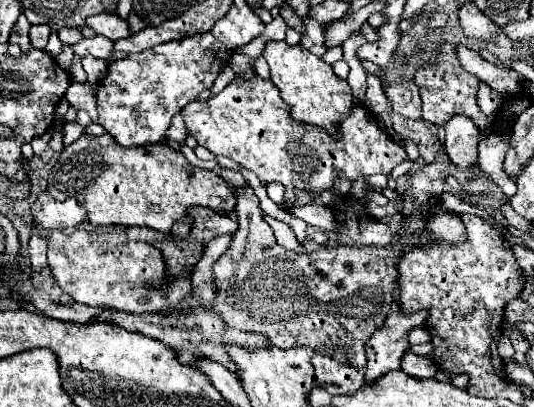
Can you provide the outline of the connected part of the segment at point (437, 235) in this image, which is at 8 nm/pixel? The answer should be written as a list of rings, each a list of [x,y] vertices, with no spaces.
[[[245,187],[237,193],[237,215],[239,229],[233,235],[231,247],[219,257],[213,265],[213,283],[215,283],[215,301],[211,309],[233,329],[245,333],[261,333],[269,337],[269,343],[281,349],[291,347],[311,347],[315,353],[325,353],[327,357],[335,357],[343,365],[353,365],[363,369],[367,365],[365,357],[365,341],[373,335],[373,331],[385,321],[391,305],[393,305],[393,289],[399,277],[397,263],[401,259],[403,243],[423,243],[443,241],[443,243],[461,243],[465,241],[465,225],[453,211],[437,211],[431,221],[429,233],[421,237],[413,237],[409,241],[393,241],[387,249],[379,247],[321,247],[313,253],[293,253],[277,245],[275,235],[269,223],[263,219],[263,211],[259,207],[259,199],[255,197],[251,187]]]

